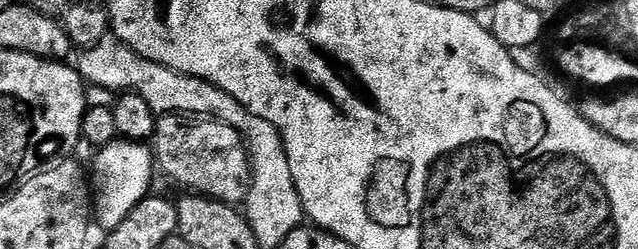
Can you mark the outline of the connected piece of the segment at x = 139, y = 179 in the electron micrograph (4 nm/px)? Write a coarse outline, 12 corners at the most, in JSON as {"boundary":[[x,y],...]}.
{"boundary":[[118,139],[96,150],[95,221],[112,231],[150,196],[155,154]]}

